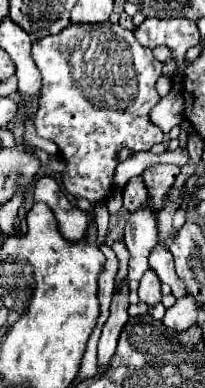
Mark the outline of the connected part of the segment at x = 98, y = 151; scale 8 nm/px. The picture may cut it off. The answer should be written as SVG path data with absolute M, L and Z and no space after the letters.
M110 22L96 26L68 26L56 36L36 40L32 44L32 56L42 72L44 86L40 114L36 114L36 130L42 138L50 138L58 146L58 154L66 162L62 186L66 192L86 198L92 204L108 200L114 186L118 152L122 148L132 152L150 150L154 144L164 140L164 134L148 120L150 108L160 100L154 84L162 74L162 62L158 62L152 56L152 50L144 48L130 30L124 30L120 24L114 24L112 30Z

